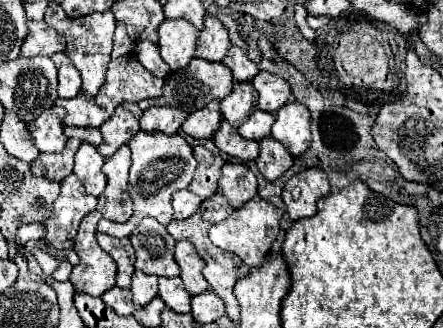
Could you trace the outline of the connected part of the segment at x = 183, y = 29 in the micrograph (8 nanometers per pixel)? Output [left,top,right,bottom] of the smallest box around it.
[158,19,200,71]

